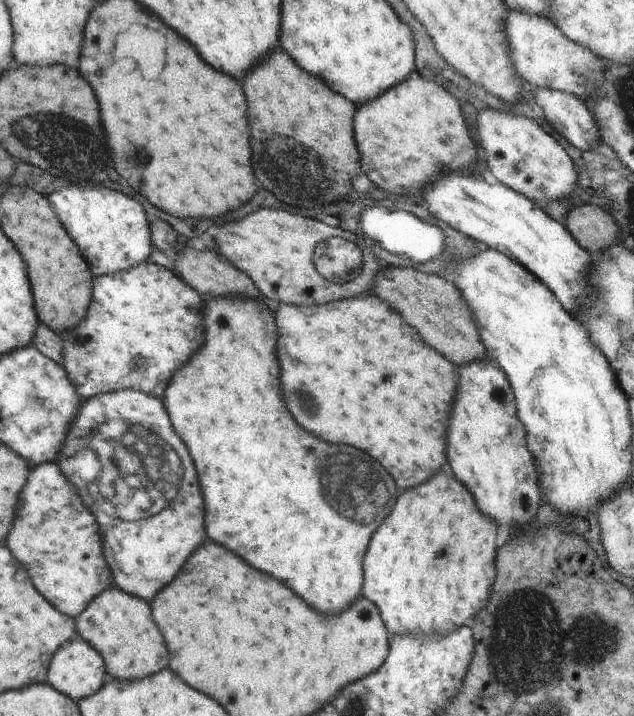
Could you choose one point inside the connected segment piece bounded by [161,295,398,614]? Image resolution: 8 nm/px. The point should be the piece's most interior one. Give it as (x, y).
(260, 472)

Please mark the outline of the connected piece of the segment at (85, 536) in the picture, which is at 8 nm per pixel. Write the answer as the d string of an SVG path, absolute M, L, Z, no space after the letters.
M59 462L31 467L6 546L26 569L36 590L56 610L73 619L92 599L114 587L95 516L64 477Z

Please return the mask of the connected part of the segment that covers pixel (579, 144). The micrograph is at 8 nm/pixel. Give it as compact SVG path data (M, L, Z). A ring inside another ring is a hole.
M537 88L534 91L535 100L544 111L544 118L552 125L552 128L564 136L572 146L578 150L593 150L592 146L601 140L599 126L596 124L593 114L588 111L585 102L574 95L562 91L550 90L547 88Z

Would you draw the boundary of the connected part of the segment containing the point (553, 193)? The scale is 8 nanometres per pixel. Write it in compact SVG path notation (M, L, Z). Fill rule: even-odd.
M482 110L478 112L480 145L494 176L512 190L540 206L549 201L564 200L578 188L576 167L564 148L542 128L525 116Z

